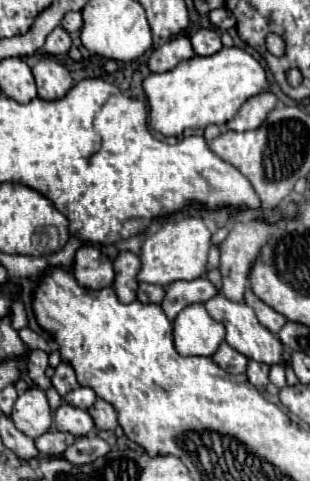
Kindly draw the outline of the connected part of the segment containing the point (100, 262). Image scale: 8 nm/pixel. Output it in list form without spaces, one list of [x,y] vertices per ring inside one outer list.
[[[82,246],[74,256],[74,276],[80,286],[100,290],[112,286],[114,270],[106,254],[94,246]]]

